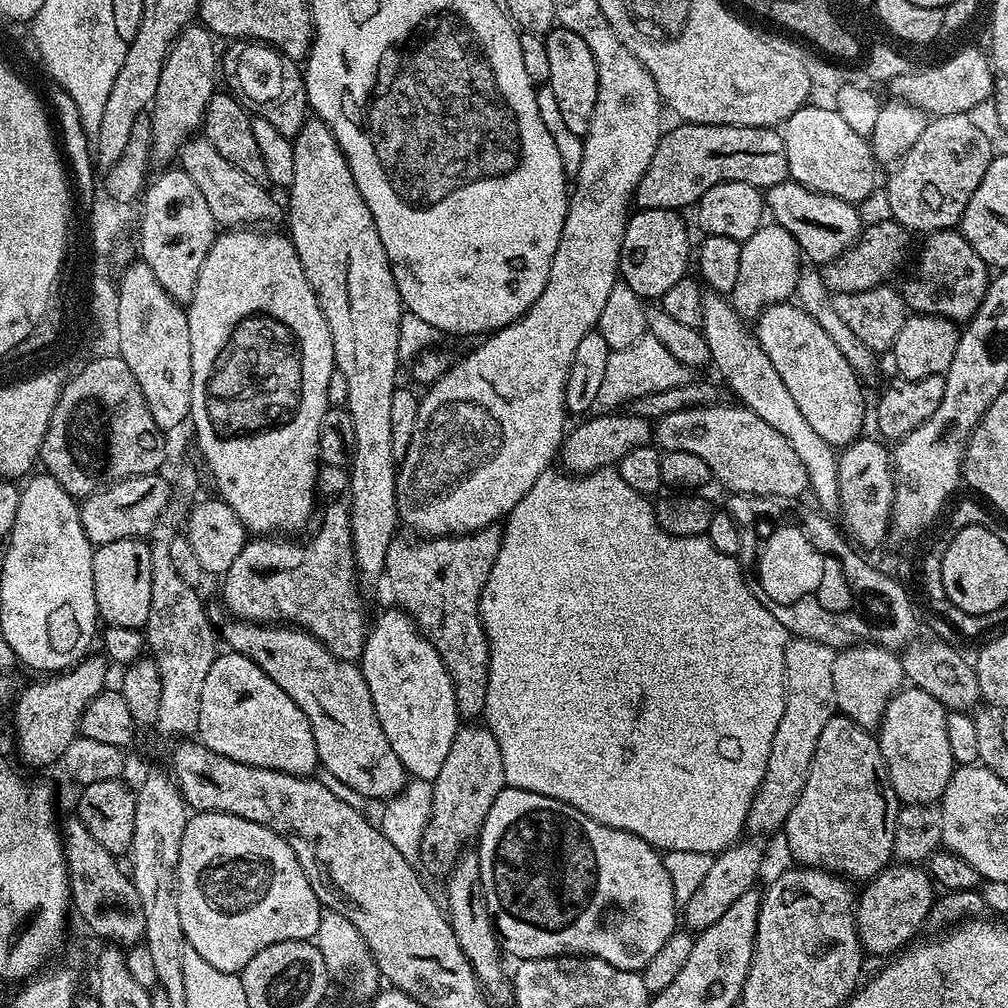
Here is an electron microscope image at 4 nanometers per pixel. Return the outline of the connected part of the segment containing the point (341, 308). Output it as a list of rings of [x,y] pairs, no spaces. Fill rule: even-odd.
[[[310,118],[302,126],[300,133],[292,140],[292,149],[294,150],[294,182],[286,192],[286,196],[288,196],[288,208],[286,204],[288,228],[286,227],[286,232],[291,239],[294,250],[298,254],[298,258],[302,262],[302,270],[306,274],[306,278],[310,282],[314,294],[318,298],[322,314],[330,326],[330,338],[332,339],[334,358],[336,359],[335,371],[340,372],[342,378],[346,378],[346,398],[348,399],[346,407],[350,414],[350,422],[354,422],[354,454],[352,455],[352,463],[347,469],[348,489],[346,492],[348,496],[352,495],[352,500],[350,499],[350,511],[352,513],[350,530],[352,531],[352,549],[354,550],[354,558],[356,559],[356,571],[361,577],[378,576],[380,578],[384,576],[386,550],[390,550],[390,542],[395,540],[398,535],[398,517],[396,515],[396,469],[398,461],[394,458],[392,447],[390,446],[390,442],[394,438],[394,434],[390,434],[390,401],[393,400],[394,390],[398,387],[396,367],[402,364],[398,348],[399,320],[402,315],[400,295],[398,294],[398,286],[394,282],[392,264],[386,258],[386,250],[382,246],[382,238],[378,238],[378,226],[374,226],[374,214],[370,214],[370,206],[366,206],[362,194],[358,194],[358,186],[354,182],[354,174],[350,174],[350,166],[338,146],[334,134],[321,120]]]

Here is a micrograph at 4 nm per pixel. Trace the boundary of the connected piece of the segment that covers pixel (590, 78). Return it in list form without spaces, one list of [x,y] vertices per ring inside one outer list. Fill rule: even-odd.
[[[557,26],[544,36],[546,55],[550,62],[550,78],[547,87],[554,90],[558,110],[571,133],[583,137],[590,130],[591,116],[598,98],[598,70],[590,48],[573,30]]]

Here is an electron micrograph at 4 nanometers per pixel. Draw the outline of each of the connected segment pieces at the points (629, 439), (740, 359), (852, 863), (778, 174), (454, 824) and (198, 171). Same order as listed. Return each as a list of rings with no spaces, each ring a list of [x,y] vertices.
[[[600,414],[589,415],[576,429],[569,431],[560,443],[558,464],[565,473],[573,477],[587,476],[597,472],[599,468],[610,468],[619,465],[620,459],[630,450],[647,448],[653,443],[654,428],[646,417],[636,417],[631,414]]]
[[[720,294],[705,295],[702,316],[706,346],[710,346],[711,367],[720,371],[720,376],[728,383],[729,390],[737,396],[733,397],[743,407],[758,414],[762,422],[774,426],[774,430],[778,430],[778,434],[782,434],[782,438],[790,442],[794,454],[798,454],[802,466],[806,466],[811,495],[816,495],[817,502],[821,504],[819,507],[825,513],[835,513],[840,507],[837,449],[822,442],[821,436],[806,423],[806,417],[802,415],[802,410],[798,410],[790,390],[786,390],[786,382],[782,382],[778,370],[774,370],[774,362],[766,358],[762,346],[749,327],[747,330],[745,321],[732,307],[731,299]]]
[[[837,714],[822,726],[806,786],[802,786],[802,794],[798,794],[798,802],[794,802],[794,810],[786,818],[782,837],[797,865],[834,872],[852,882],[867,882],[893,863],[894,826],[901,807],[880,753],[879,739],[848,716]]]
[[[683,122],[677,125],[677,128],[670,129],[669,127],[660,137],[658,146],[654,150],[654,158],[650,158],[650,166],[646,174],[642,174],[642,182],[638,182],[634,197],[637,209],[691,209],[702,198],[702,194],[710,190],[710,186],[718,186],[722,182],[746,182],[755,188],[767,190],[789,179],[784,137],[776,128],[714,126],[713,124],[685,124]]]
[[[468,722],[456,729],[456,737],[450,746],[450,754],[446,754],[446,762],[442,762],[442,770],[438,770],[438,778],[431,781],[433,788],[433,810],[425,828],[424,840],[420,851],[436,868],[451,868],[460,853],[465,851],[467,840],[475,841],[486,822],[486,814],[490,814],[490,806],[494,806],[494,798],[505,788],[504,771],[502,770],[502,750],[498,750],[498,738],[488,727],[480,722]]]
[[[202,134],[193,135],[185,144],[180,147],[178,166],[190,178],[194,178],[198,190],[202,190],[202,195],[206,198],[206,206],[210,206],[210,214],[214,214],[217,225],[231,230],[241,226],[260,226],[263,220],[272,220],[276,215],[281,215],[282,208],[276,205],[276,200],[267,191],[265,185],[254,182],[242,174]]]

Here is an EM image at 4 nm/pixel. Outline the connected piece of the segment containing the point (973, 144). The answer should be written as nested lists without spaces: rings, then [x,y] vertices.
[[[969,113],[950,114],[929,119],[926,130],[922,130],[922,138],[910,146],[910,150],[901,156],[891,169],[892,177],[886,183],[889,194],[889,210],[891,219],[907,228],[912,234],[927,234],[944,229],[955,229],[964,216],[970,198],[974,198],[974,190],[978,190],[978,182],[982,182],[982,174],[986,174],[986,166],[990,166],[994,155],[988,136],[972,121]]]

